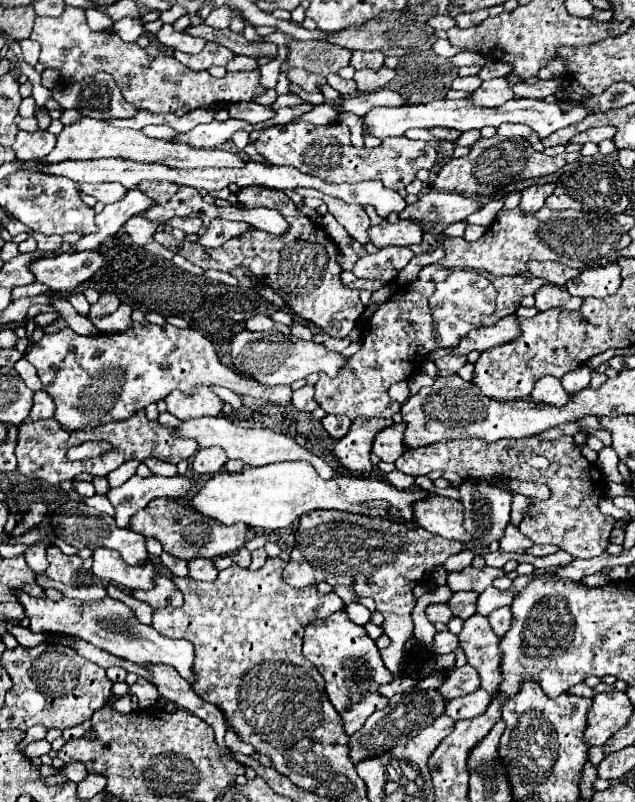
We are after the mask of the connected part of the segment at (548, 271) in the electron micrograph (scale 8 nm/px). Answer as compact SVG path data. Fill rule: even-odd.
M528 262L528 272L536 278L546 280L548 284L564 286L570 278L576 278L580 272L558 262Z

